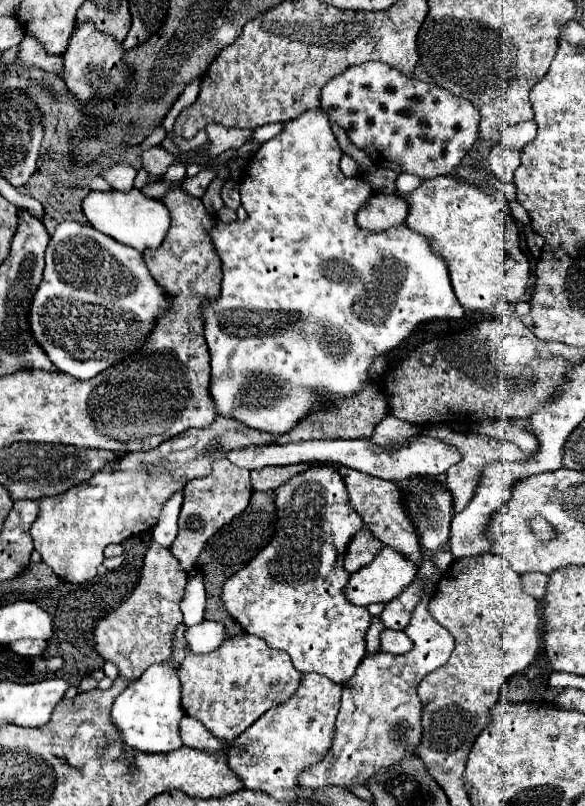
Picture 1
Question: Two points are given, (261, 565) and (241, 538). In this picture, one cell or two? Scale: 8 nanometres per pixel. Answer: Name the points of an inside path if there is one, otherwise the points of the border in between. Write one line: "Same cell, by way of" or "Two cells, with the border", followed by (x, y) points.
Two cells, with the border (226, 584), (238, 570), (245, 568), (260, 553), (260, 550), (266, 547), (266, 544), (272, 539), (276, 531), (277, 520)

